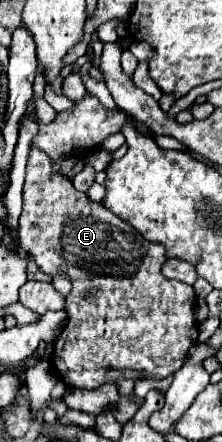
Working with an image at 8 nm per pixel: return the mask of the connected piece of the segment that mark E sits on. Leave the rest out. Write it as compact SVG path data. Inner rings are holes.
M30 149L28 155L18 245L34 257L36 265L46 275L68 275L72 281L72 291L66 297L64 307L68 319L62 333L54 341L52 353L52 363L66 385L96 389L104 383L104 373L108 367L138 369L152 379L164 379L182 367L186 349L190 349L198 337L198 327L194 323L194 289L182 281L166 279L162 275L166 249L144 239L132 225L122 221L102 203L90 201L88 195L78 191L66 175L54 173L52 159L40 149Z

